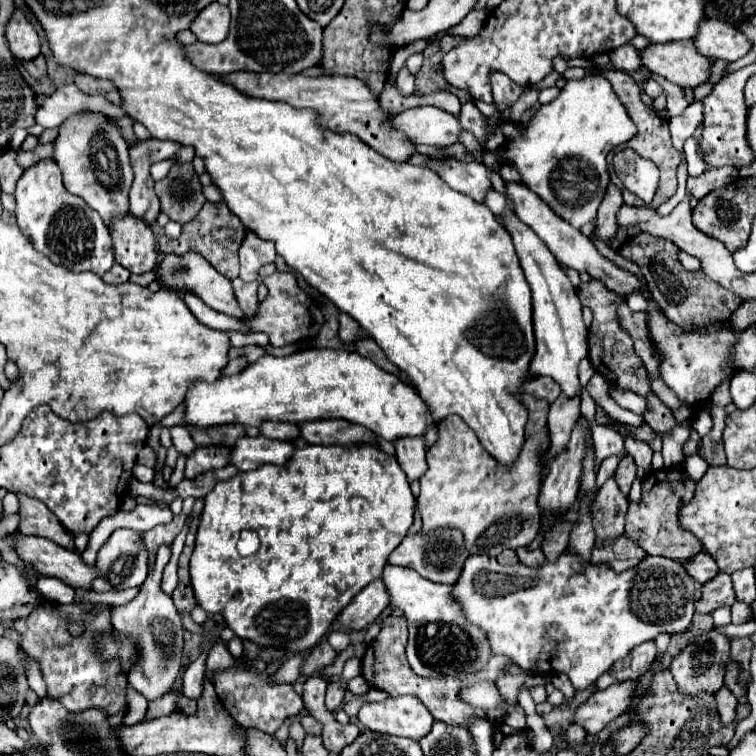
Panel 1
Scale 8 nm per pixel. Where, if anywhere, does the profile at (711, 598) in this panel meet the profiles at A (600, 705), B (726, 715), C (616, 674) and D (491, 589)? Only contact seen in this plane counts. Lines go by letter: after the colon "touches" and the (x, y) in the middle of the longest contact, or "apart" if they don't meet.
A: apart
B: apart
C: apart
D: touches (694, 603)

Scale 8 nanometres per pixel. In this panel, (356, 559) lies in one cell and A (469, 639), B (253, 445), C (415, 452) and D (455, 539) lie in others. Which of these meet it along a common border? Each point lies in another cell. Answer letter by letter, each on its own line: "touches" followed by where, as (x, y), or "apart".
A: touches (382, 569)
B: touches (270, 463)
C: touches (402, 469)
D: touches (395, 547)

